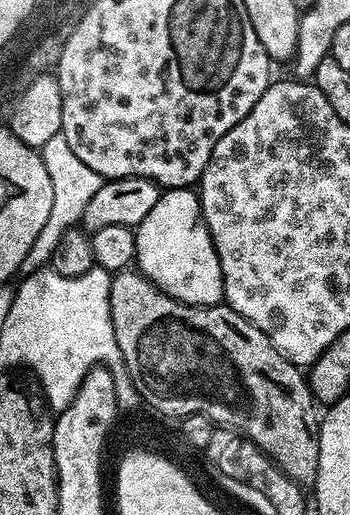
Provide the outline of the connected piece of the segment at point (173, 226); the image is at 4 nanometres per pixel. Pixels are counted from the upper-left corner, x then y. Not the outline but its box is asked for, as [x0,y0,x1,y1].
[135,187,225,307]

